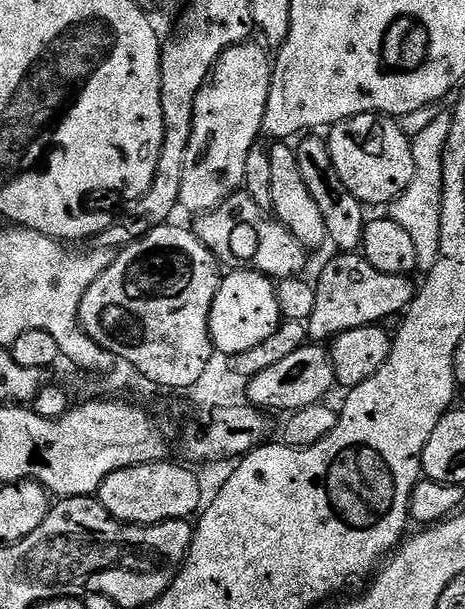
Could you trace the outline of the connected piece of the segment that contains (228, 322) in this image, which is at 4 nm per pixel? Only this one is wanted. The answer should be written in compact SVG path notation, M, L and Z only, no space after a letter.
M230 270L221 277L216 298L210 311L210 341L215 352L226 356L244 354L252 346L260 346L267 338L276 334L278 325L283 323L280 302L276 302L275 281L262 272Z

